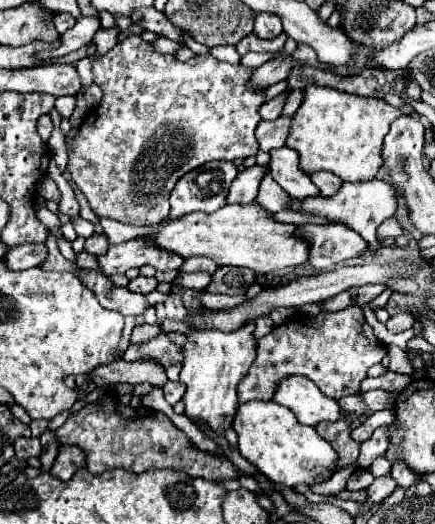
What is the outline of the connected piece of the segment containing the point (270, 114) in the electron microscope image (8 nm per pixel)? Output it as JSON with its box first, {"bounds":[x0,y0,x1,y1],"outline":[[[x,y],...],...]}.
{"bounds":[259,94,287,120],"outline":[[[281,94],[281,96],[265,102],[265,104],[259,108],[261,120],[275,120],[277,116],[281,116],[281,108],[283,108],[285,100],[287,100],[287,94]]]}

